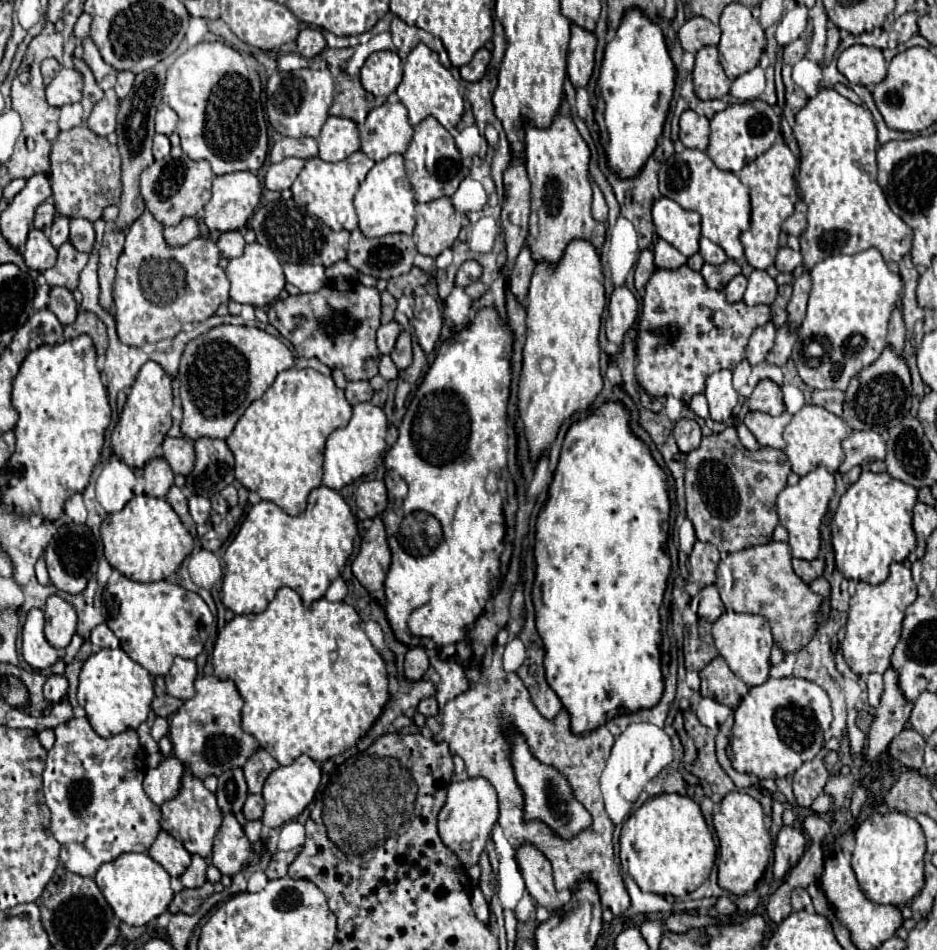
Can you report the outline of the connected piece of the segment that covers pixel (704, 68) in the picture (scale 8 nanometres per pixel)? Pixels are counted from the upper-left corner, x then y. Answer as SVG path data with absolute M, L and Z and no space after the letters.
M704 46L698 50L692 76L694 76L694 92L700 100L724 98L732 84L720 66L716 46Z

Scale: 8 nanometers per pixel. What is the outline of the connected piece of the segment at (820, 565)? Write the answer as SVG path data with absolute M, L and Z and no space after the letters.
M794 558L792 566L794 566L794 572L798 574L798 578L802 578L802 582L806 582L806 584L810 584L812 580L816 580L824 572L824 560L822 558L816 558L812 562Z

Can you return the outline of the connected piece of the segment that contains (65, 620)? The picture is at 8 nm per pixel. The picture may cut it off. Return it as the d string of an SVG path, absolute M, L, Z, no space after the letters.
M50 596L46 600L46 640L56 650L64 650L76 632L76 610L60 596Z

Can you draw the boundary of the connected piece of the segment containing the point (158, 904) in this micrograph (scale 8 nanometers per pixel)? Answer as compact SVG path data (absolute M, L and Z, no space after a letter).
M136 852L122 854L116 860L102 864L94 880L102 890L106 902L112 906L116 918L130 926L146 926L160 914L168 912L168 906L172 902L170 874L148 854L136 854Z

